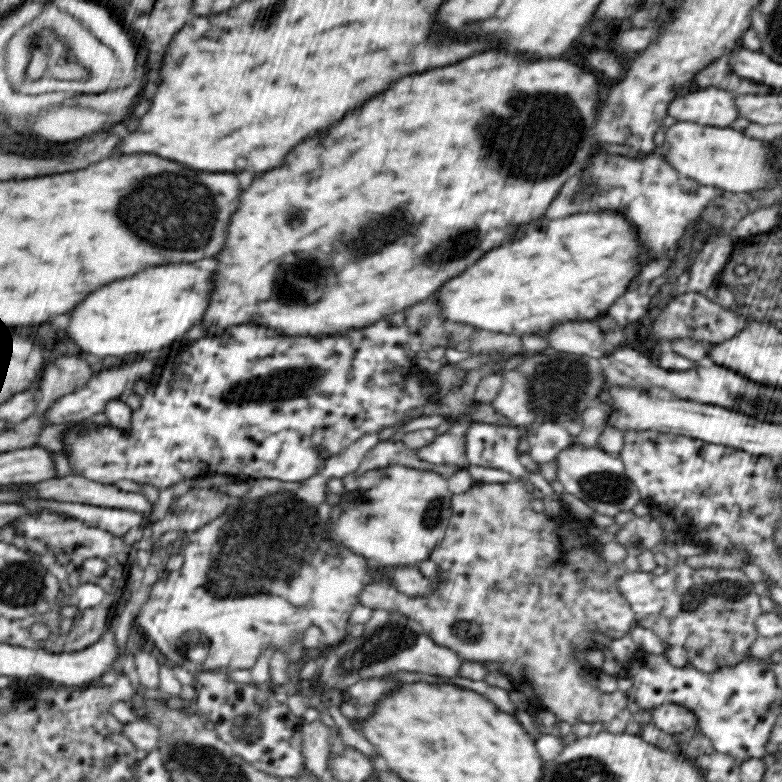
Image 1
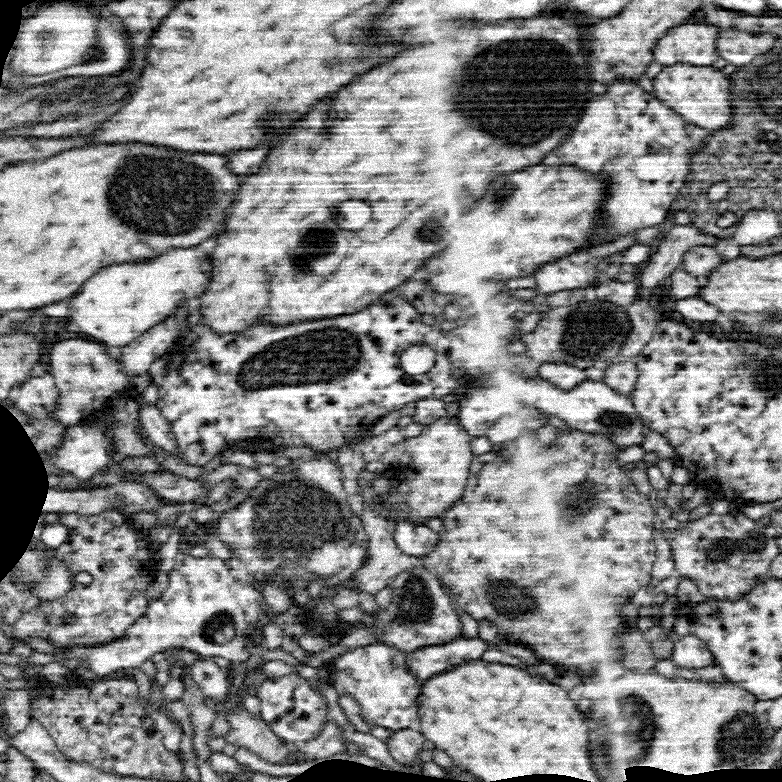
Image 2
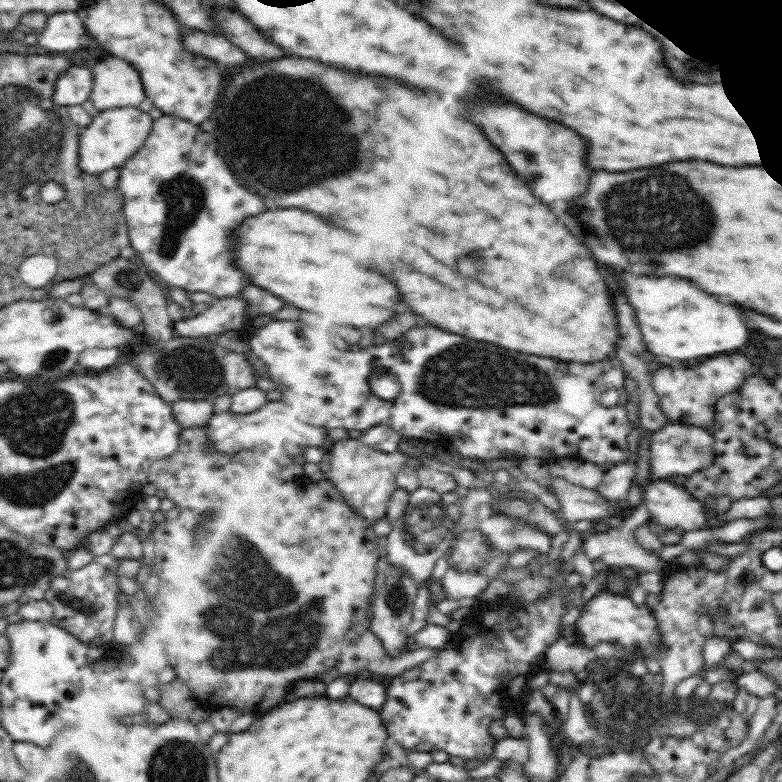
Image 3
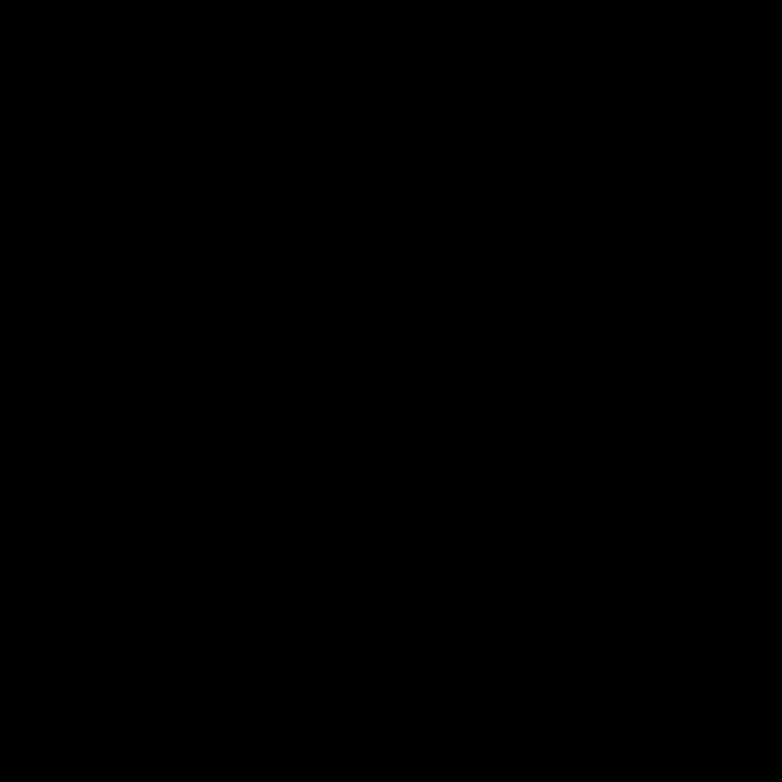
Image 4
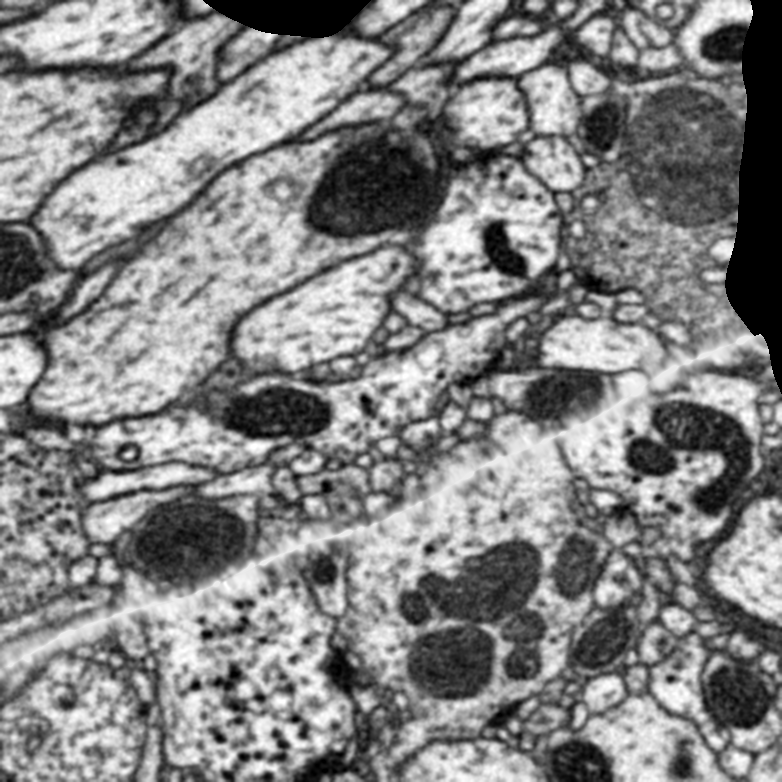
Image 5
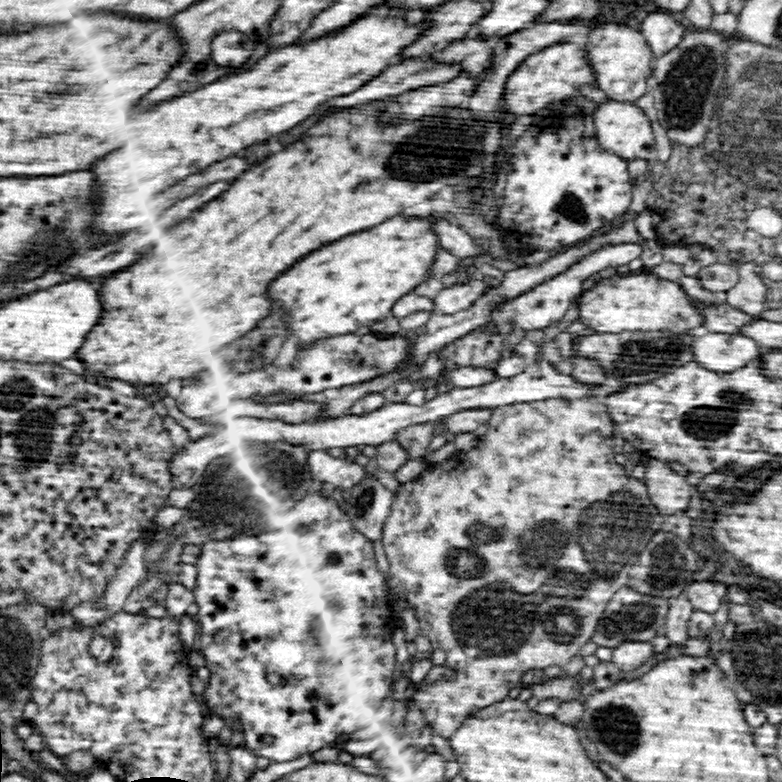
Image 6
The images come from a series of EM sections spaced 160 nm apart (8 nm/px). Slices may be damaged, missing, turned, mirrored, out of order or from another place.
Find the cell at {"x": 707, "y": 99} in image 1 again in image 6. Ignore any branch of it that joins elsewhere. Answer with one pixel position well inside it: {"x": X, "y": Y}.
{"x": 621, "y": 56}

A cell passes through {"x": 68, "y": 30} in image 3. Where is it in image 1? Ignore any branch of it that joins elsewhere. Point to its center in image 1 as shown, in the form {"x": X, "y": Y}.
{"x": 751, "y": 64}

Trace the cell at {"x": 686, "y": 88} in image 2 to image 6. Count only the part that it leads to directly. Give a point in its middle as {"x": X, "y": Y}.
{"x": 622, "y": 128}

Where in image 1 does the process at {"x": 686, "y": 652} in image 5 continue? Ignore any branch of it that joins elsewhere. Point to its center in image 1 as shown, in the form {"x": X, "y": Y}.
{"x": 736, "y": 706}

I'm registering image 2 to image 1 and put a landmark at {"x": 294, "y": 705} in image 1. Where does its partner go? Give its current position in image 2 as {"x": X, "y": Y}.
{"x": 327, "y": 684}

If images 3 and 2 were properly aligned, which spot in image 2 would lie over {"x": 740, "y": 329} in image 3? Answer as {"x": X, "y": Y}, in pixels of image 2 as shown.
{"x": 56, "y": 314}

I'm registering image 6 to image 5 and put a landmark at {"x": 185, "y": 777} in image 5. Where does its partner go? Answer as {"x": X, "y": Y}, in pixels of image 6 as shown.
{"x": 222, "y": 741}

